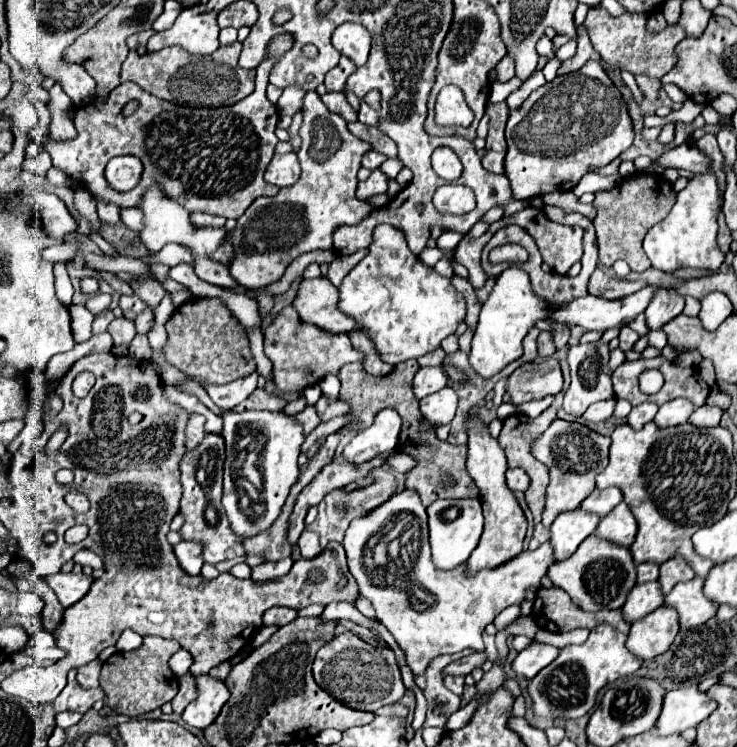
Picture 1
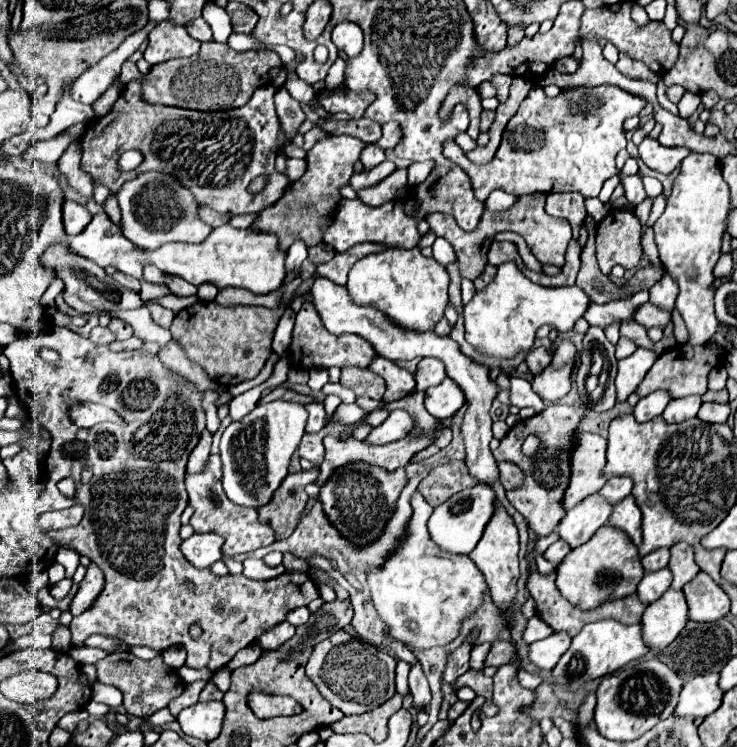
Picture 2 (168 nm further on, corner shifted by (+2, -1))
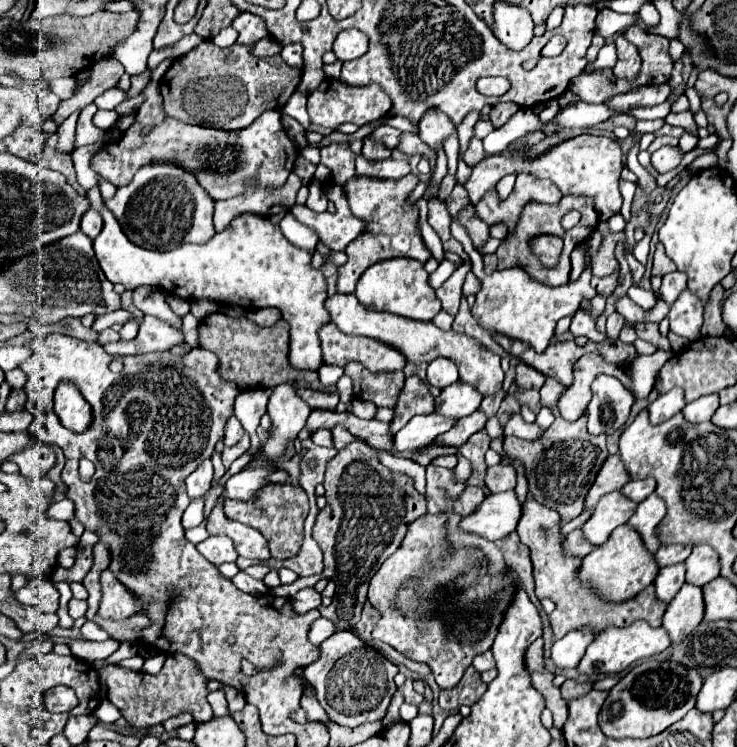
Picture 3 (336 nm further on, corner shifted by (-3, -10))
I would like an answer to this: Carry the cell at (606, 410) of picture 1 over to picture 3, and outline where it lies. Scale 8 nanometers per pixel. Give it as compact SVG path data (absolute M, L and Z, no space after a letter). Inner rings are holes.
M657 350L655 354L649 354L649 356L637 356L637 358L631 362L629 368L631 368L633 390L635 390L637 400L649 396L649 392L653 390L653 384L655 384L655 374L657 374L657 370L659 370L671 356L673 356L673 352Z

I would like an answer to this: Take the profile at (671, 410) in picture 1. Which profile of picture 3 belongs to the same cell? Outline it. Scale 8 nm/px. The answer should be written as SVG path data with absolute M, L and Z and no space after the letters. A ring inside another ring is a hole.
M709 394L709 396L703 396L703 398L697 398L697 400L689 402L683 408L683 414L685 414L685 420L689 420L693 424L699 424L699 422L711 420L711 416L715 414L717 408L719 408L719 396Z

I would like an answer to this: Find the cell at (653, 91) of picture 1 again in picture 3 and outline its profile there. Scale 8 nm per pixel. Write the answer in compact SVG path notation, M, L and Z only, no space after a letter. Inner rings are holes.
M617 36L615 38L615 46L617 46L617 64L615 64L615 76L619 78L633 78L639 74L641 68L641 56L637 52L637 48L625 40L625 36Z

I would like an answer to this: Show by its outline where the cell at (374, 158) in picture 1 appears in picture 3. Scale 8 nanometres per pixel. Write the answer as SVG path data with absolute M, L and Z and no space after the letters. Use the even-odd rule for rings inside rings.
M371 136L363 138L363 156L367 160L385 160L391 156L391 150L379 144L379 140L373 140Z

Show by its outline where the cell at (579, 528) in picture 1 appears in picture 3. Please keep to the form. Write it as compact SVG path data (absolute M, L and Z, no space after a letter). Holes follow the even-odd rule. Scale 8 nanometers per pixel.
M619 490L609 492L597 502L593 516L583 526L583 532L593 544L603 544L617 526L625 524L629 516L633 516L633 510L637 510L637 502L629 500Z

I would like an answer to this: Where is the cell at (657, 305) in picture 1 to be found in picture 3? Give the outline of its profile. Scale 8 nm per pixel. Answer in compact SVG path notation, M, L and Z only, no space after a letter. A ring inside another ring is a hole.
M671 272L663 276L663 284L659 288L661 300L665 300L667 304L673 304L675 298L687 288L687 276L683 272Z

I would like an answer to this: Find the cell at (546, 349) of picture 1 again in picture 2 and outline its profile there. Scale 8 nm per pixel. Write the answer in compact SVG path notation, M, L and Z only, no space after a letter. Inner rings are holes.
M538 347L538 349L532 349L528 351L526 355L526 363L530 367L530 373L540 373L548 363L550 363L550 353L544 349L544 347Z

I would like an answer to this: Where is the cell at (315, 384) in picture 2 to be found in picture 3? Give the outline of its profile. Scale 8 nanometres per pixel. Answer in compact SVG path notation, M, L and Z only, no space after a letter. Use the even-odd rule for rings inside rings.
M321 366L319 368L319 378L323 382L323 386L333 386L339 378L343 376L343 368L341 366Z

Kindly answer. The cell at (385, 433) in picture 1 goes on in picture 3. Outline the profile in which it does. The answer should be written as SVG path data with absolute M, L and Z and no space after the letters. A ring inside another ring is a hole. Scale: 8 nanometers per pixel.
M437 412L427 414L427 416L415 416L409 420L405 428L401 428L395 434L395 448L397 450L413 450L413 448L423 448L433 444L441 434L451 430L455 426L455 418L441 416Z

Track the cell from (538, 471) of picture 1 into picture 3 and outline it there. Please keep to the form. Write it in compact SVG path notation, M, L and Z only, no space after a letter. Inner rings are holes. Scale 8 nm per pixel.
M547 378L541 392L541 404L555 412L555 422L551 424L549 430L545 430L541 440L527 442L527 440L517 440L515 436L505 436L503 448L509 456L523 460L525 464L525 474L529 480L529 490L533 496L543 504L549 506L551 510L557 510L563 522L573 520L579 516L585 508L585 496L589 488L595 482L597 472L601 470L601 464L607 460L609 452L605 446L605 434L601 436L589 436L587 432L587 416L581 416L577 422L567 422L559 410L557 410L557 400L565 388L557 384L553 378Z

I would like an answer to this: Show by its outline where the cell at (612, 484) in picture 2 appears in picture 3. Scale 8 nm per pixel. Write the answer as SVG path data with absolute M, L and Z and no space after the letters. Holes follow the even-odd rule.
M653 478L631 480L631 482L627 482L627 484L621 488L621 492L625 492L625 496L631 498L631 500L641 502L641 500L645 500L649 494L655 492L655 486L657 486L657 484L655 484Z

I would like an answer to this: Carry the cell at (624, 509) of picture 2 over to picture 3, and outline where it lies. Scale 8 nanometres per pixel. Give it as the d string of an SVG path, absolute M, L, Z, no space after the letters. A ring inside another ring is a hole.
M651 494L647 500L643 500L639 504L637 512L627 522L629 526L633 526L641 534L641 538L645 540L645 546L653 554L661 546L661 542L657 538L657 524L661 524L663 518L665 518L665 502L661 502L661 498L657 494Z

